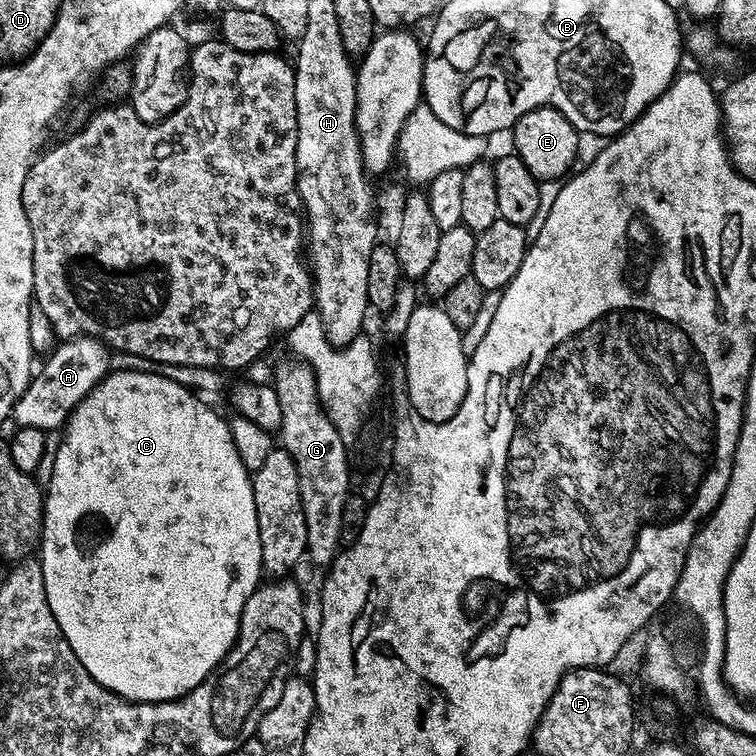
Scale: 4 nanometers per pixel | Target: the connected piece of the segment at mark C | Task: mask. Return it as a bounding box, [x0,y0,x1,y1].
[38,369,262,704]

